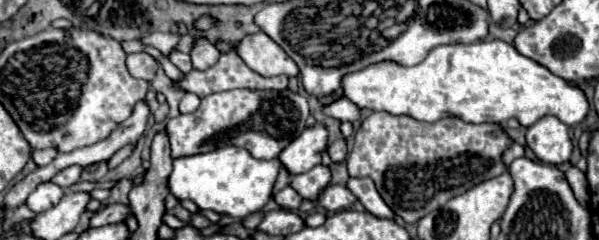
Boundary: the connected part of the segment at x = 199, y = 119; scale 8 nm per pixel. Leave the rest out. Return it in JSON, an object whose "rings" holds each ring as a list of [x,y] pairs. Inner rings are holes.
{"rings":[[[242,88],[202,98],[202,104],[196,112],[170,118],[166,130],[170,136],[172,158],[202,154],[220,146],[240,146],[246,148],[254,158],[272,160],[278,158],[282,148],[286,148],[304,132],[306,120],[308,100],[298,92]]]}

